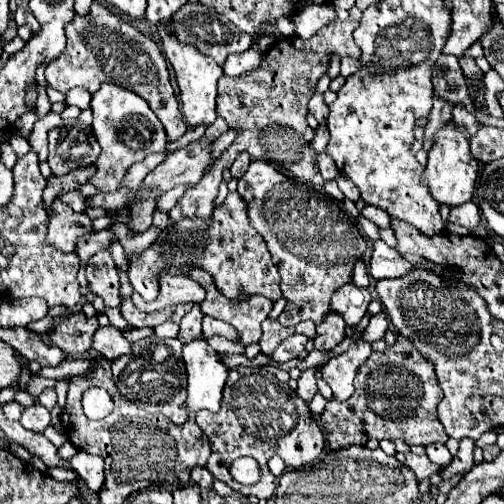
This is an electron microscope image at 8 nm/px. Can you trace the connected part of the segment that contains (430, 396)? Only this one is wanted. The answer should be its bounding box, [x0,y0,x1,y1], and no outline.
[321,337,447,449]

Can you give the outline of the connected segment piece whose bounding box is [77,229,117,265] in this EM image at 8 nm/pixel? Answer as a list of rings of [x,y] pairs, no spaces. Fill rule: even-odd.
[[[103,229],[103,231],[95,231],[91,235],[85,235],[79,239],[79,245],[77,245],[77,255],[81,257],[81,263],[85,265],[97,251],[101,249],[109,249],[111,243],[115,243],[117,237],[113,235],[111,229]]]

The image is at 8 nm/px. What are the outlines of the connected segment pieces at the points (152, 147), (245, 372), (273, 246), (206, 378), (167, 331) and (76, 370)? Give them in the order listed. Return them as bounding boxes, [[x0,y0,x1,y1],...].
[[91,83,167,193],[195,367,325,501],[239,161,367,327],[183,335,227,419],[155,323,179,339],[37,359,93,379]]

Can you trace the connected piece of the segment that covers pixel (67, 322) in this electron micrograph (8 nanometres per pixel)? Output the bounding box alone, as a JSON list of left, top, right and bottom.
[49,311,99,355]

